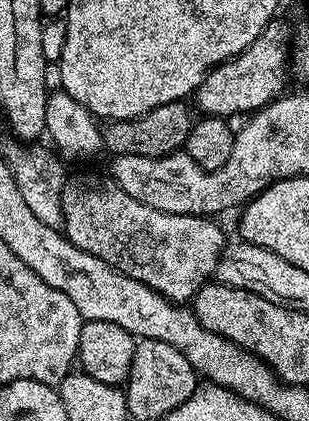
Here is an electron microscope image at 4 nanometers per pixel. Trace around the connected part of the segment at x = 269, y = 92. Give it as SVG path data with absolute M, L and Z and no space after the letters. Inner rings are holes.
M274 19L262 31L262 35L258 35L258 39L246 47L246 51L224 61L205 75L204 82L196 88L194 105L201 114L210 117L233 119L239 113L251 115L281 96L287 81L290 81L288 29L280 19Z

